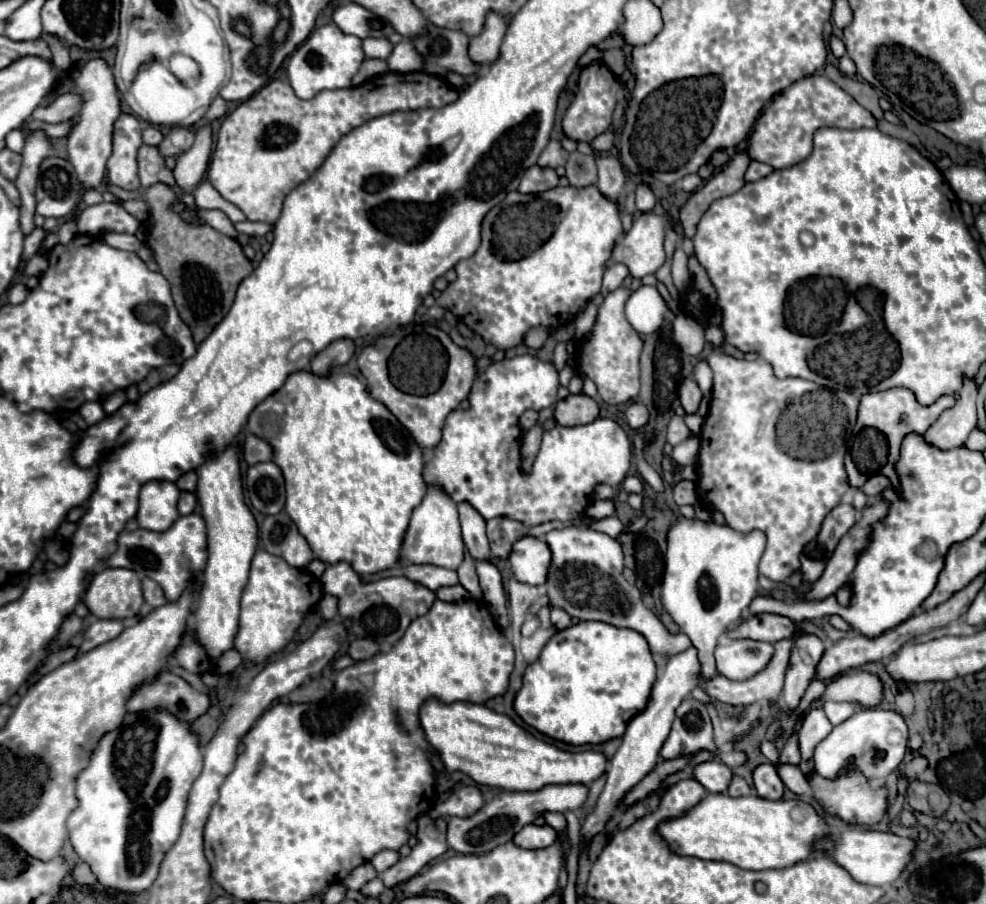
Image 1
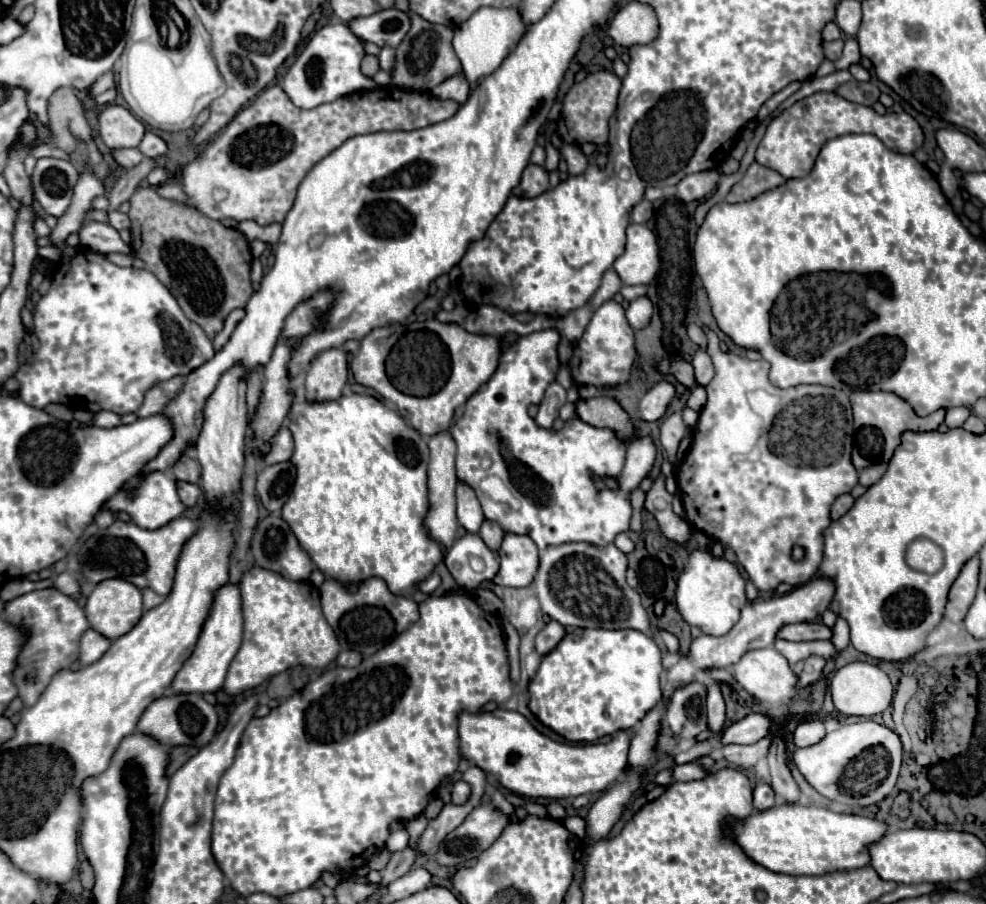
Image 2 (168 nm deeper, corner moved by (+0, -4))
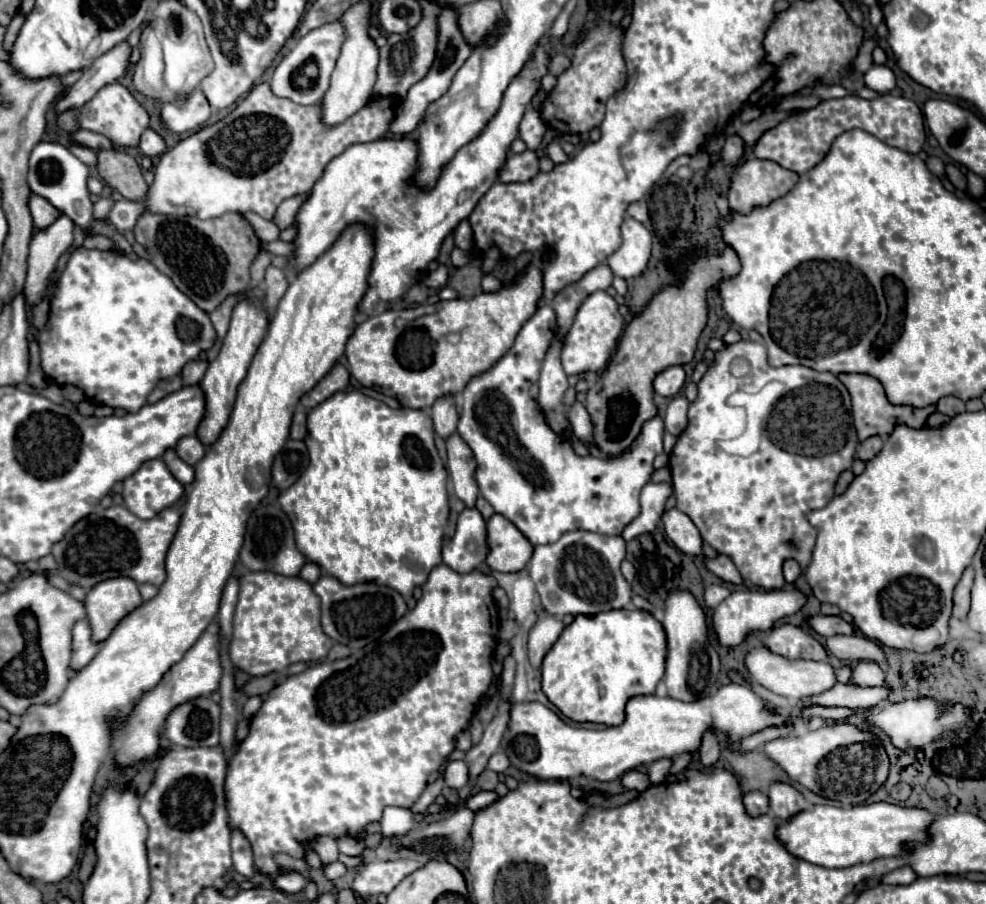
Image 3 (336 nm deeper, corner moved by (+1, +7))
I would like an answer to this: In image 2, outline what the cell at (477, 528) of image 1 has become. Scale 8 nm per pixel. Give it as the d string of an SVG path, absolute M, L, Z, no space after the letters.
M457 483L457 519L459 519L459 525L467 533L473 533L473 535L479 533L481 523L485 521L481 503L479 503L475 491L471 487L467 487L465 483Z

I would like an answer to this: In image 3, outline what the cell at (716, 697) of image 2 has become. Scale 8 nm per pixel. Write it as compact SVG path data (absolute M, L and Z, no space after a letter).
M706 732L702 738L702 746L700 746L700 764L704 768L710 768L718 762L720 758L720 746L718 746L718 738L714 732Z

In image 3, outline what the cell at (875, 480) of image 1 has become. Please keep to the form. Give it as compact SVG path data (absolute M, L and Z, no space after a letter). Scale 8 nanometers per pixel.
M870 436L870 438L866 438L864 442L858 444L858 452L856 454L858 454L860 460L868 462L878 454L878 448L882 448L882 438L880 436Z

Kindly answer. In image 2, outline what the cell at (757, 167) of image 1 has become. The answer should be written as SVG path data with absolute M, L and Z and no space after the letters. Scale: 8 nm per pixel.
M753 161L745 173L745 177L733 185L733 189L729 191L729 195L725 197L727 203L741 203L741 201L749 201L753 197L757 197L763 191L775 189L777 185L785 183L785 177L781 177L777 171L759 165L757 161Z

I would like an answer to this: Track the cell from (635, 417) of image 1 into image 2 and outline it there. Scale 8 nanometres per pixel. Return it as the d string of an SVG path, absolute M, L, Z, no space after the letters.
M657 383L641 399L639 417L643 421L657 421L665 413L665 409L667 409L669 401L673 399L673 395L675 395L675 387L671 383Z

